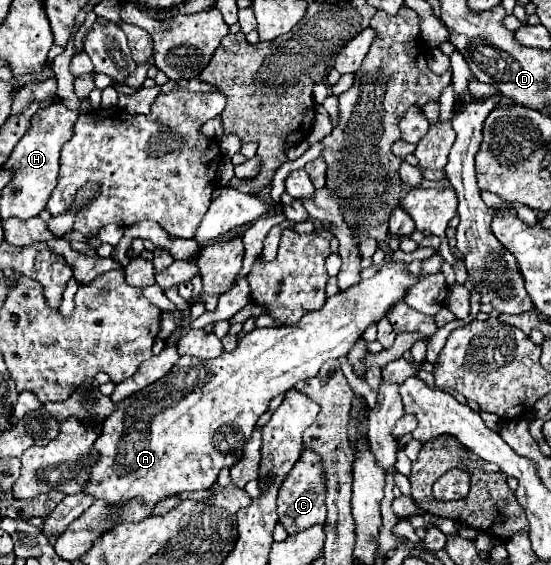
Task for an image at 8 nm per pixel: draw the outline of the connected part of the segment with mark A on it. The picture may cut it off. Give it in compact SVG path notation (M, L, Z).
M434 252L430 258L422 260L422 272L414 276L408 272L408 262L390 260L372 278L360 280L344 292L330 296L320 310L306 312L300 322L278 328L256 328L244 334L238 340L238 346L232 352L224 352L218 360L180 356L178 364L174 364L166 376L116 404L116 410L102 426L100 438L94 442L92 452L98 456L98 460L90 468L90 480L84 484L82 492L94 496L94 500L122 506L138 498L144 504L156 504L162 498L182 494L186 490L210 488L222 468L230 468L242 458L244 444L250 440L256 420L266 412L268 402L274 396L284 394L300 380L316 376L326 360L346 356L370 324L378 324L390 312L390 308L404 300L410 286L414 286L418 280L440 274L444 262L446 260L442 254Z

